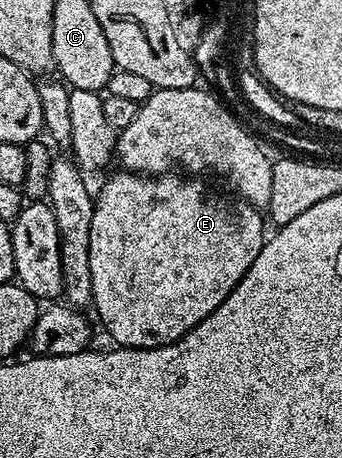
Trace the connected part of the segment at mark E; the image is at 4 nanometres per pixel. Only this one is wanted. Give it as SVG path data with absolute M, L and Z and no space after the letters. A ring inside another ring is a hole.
M121 173L122 175L114 175L102 187L102 192L97 192L94 201L94 212L92 213L92 229L90 230L90 240L88 241L88 269L92 269L92 295L94 301L92 311L98 314L98 319L102 322L102 327L115 340L113 341L119 347L163 347L169 343L174 343L177 339L183 339L188 332L196 325L200 325L200 321L204 321L204 317L208 317L208 313L212 313L224 301L224 297L228 297L228 293L232 293L232 289L236 289L236 285L244 277L244 273L248 273L248 269L252 265L252 261L256 261L256 257L260 253L264 242L264 234L262 235L262 219L264 223L264 215L259 208L254 207L251 203L246 202L241 197L233 197L234 199L217 199L214 195L206 192L206 187L201 183L201 178L187 177L182 173L167 173L165 175L139 175L137 173Z

